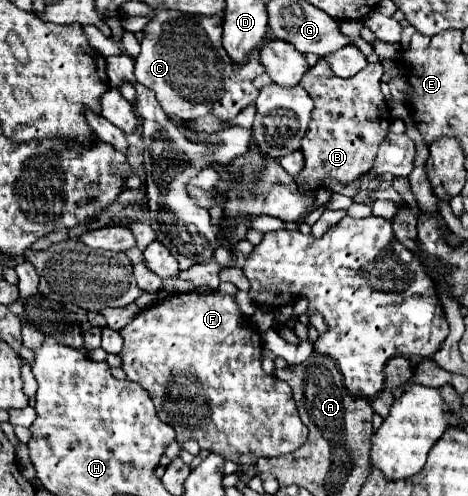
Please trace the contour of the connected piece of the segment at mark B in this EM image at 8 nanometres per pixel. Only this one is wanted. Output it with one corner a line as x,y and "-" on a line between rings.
319,58
319,62
305,72
305,76
301,78
301,86
315,100
315,108
311,112
307,132
301,140
301,152
305,156
305,168
297,176
297,184
301,184
303,188
309,188
309,190
315,190
315,188
319,188
323,178
335,178
339,182
353,182
361,174
365,174
373,168
379,144
389,134
389,126
391,126
389,106
387,106
385,96
381,92
381,76
383,76
383,66
381,66
381,62
377,62
377,64
367,64
355,76
343,80
343,78
337,78
331,74
331,68
329,68
325,58

